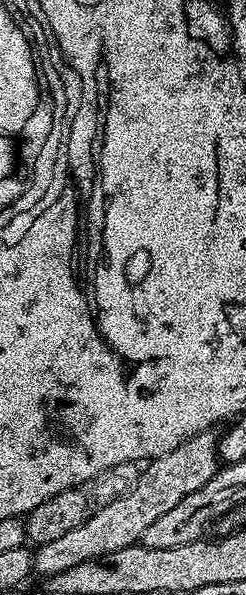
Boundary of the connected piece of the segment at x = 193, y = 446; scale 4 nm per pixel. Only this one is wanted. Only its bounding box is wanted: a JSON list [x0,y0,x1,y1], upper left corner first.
[32,429,219,579]

